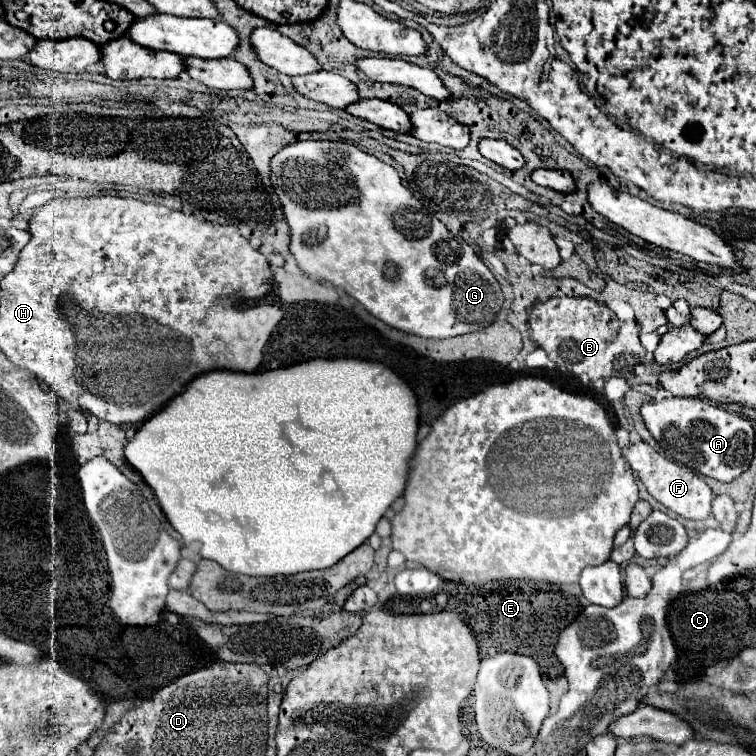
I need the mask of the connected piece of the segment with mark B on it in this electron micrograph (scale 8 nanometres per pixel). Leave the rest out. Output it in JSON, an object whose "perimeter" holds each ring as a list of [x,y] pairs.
{"perimeter":[[[550,298],[532,306],[528,320],[532,340],[548,352],[560,370],[576,376],[586,374],[590,380],[622,376],[630,378],[638,364],[646,362],[646,350],[638,338],[638,324],[620,320],[606,304],[592,298]]]}

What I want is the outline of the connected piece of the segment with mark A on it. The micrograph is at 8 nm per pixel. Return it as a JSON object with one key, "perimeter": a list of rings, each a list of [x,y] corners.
{"perimeter":[[[664,398],[658,402],[642,404],[642,420],[654,440],[660,444],[664,454],[698,474],[720,482],[732,482],[740,476],[750,460],[754,450],[754,428],[748,420],[726,412],[708,400],[698,398]]]}

